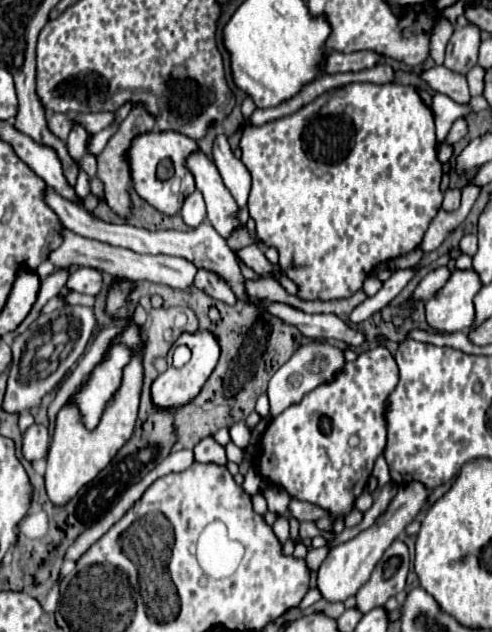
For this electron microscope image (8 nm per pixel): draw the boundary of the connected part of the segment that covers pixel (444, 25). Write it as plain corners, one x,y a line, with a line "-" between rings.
439,18
430,38
430,56
435,64
443,65
446,45
453,33
453,25
444,18

